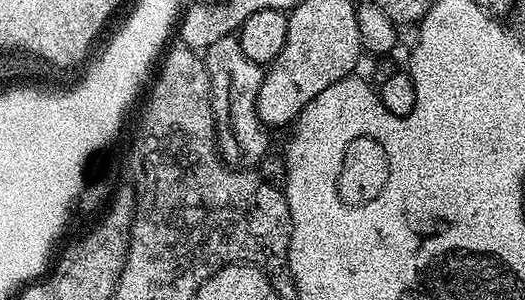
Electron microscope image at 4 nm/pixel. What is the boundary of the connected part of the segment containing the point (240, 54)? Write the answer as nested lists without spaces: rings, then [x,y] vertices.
[[[234,36],[216,40],[216,44],[204,51],[204,61],[210,73],[210,99],[218,153],[222,155],[223,162],[235,168],[243,164],[257,167],[271,149],[271,131],[263,125],[255,109],[264,75],[263,67],[244,56],[244,50]]]

